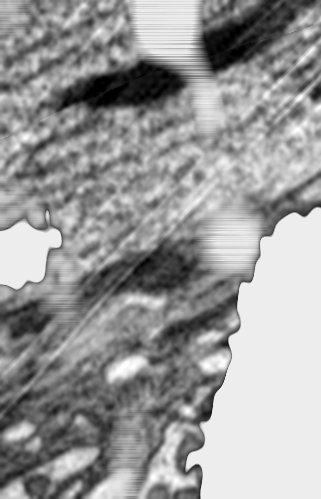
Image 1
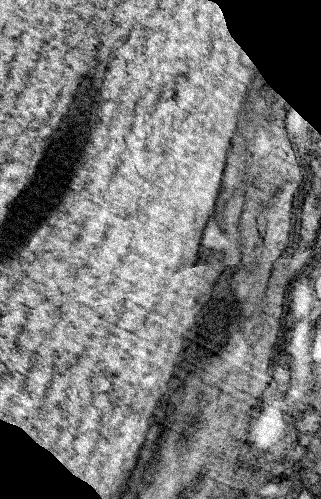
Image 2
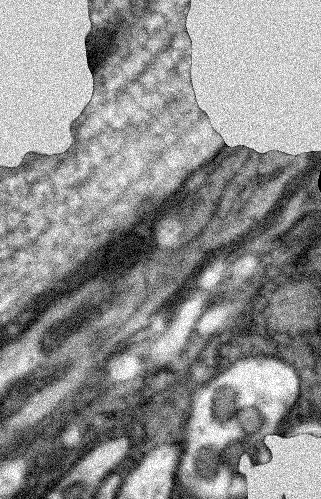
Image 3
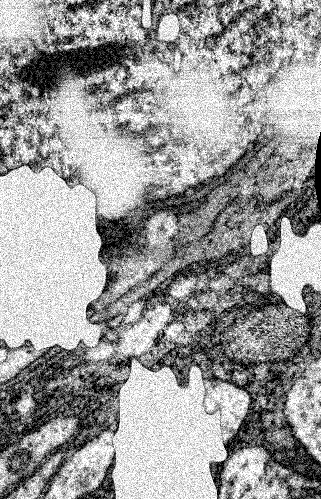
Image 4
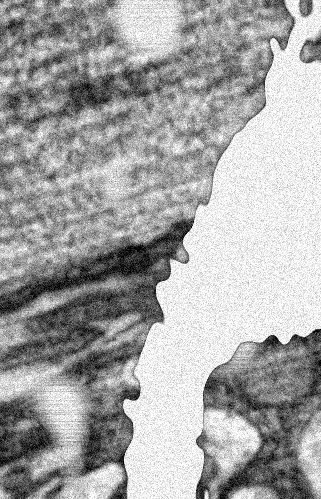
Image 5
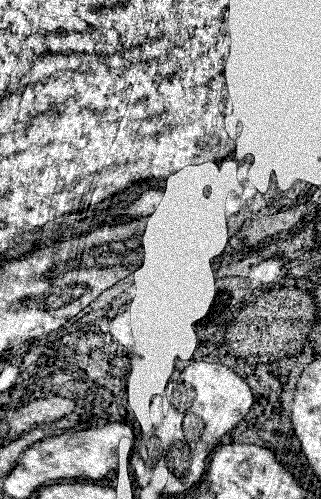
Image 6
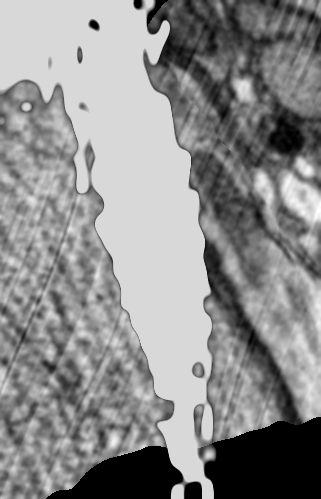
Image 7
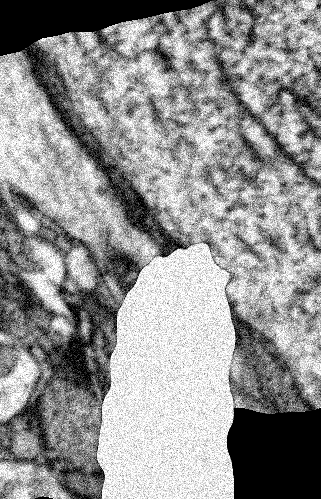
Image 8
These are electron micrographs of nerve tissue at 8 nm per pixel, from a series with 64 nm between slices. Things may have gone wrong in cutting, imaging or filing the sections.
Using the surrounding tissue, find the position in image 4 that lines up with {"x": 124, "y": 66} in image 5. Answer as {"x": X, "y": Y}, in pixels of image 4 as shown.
{"x": 80, "y": 42}

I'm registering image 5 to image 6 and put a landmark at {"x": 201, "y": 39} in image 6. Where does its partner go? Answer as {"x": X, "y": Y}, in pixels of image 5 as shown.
{"x": 249, "y": 72}

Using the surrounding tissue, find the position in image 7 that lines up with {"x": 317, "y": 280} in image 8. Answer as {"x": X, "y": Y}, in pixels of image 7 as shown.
{"x": 42, "y": 165}

